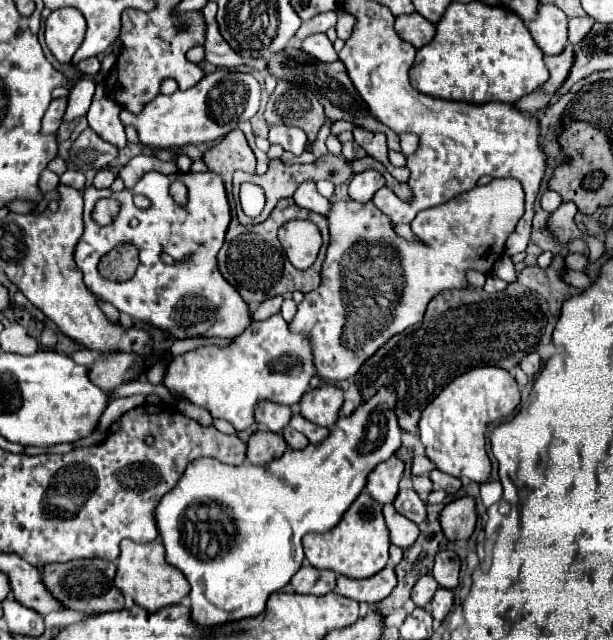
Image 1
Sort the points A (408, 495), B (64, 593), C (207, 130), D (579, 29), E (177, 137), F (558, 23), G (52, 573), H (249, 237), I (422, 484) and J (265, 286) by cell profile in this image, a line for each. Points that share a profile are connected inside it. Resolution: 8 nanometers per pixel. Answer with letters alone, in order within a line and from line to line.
A
B G
C E
D
F
H J
I

